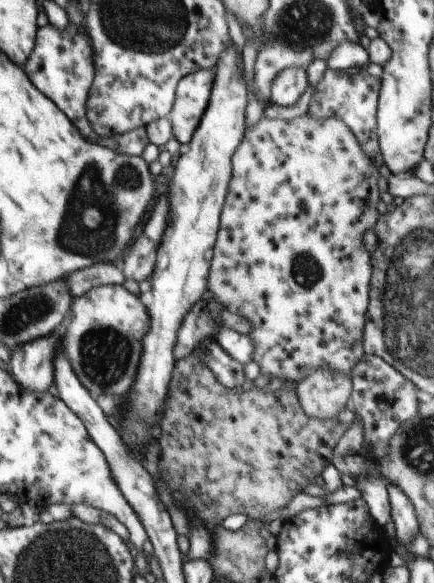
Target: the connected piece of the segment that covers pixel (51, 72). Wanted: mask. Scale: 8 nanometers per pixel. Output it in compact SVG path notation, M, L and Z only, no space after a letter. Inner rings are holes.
M70 23L62 29L58 29L55 25L43 24L41 28L37 28L37 32L36 46L33 47L31 54L22 66L29 82L67 116L69 122L79 131L79 134L85 136L85 140L112 149L117 154L139 157L143 146L147 144L148 134L144 126L134 128L120 135L100 137L91 128L87 120L85 103L94 77L94 62L92 48L85 30L83 33L79 32Z

